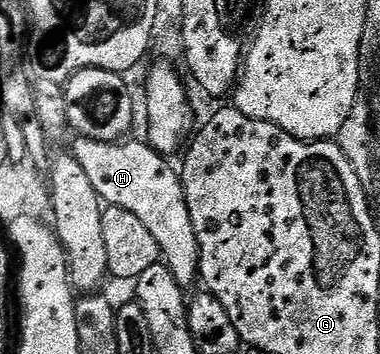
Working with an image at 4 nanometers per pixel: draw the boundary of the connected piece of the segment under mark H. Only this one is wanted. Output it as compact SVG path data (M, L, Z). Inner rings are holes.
M85 138L75 139L74 148L72 148L72 154L76 158L76 162L80 162L80 166L84 169L84 174L88 174L88 178L92 182L92 187L96 189L96 194L101 196L103 201L111 208L119 208L120 210L128 210L131 214L136 214L136 218L140 218L140 222L144 222L144 227L152 233L152 238L156 238L156 246L158 247L161 259L170 268L171 274L176 278L176 282L183 290L190 290L193 286L194 280L196 284L196 277L199 275L198 271L198 239L196 238L196 230L192 226L192 214L188 210L188 202L186 201L186 195L184 194L184 186L182 185L182 178L177 167L174 168L169 164L167 157L163 153L157 152L155 148L148 142L142 144L135 138L126 138L121 142L115 142L109 144L108 142L96 142L95 140L87 140Z

